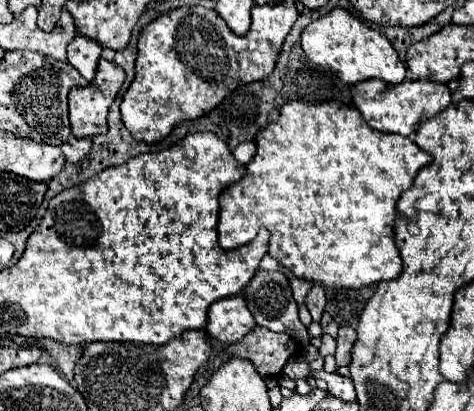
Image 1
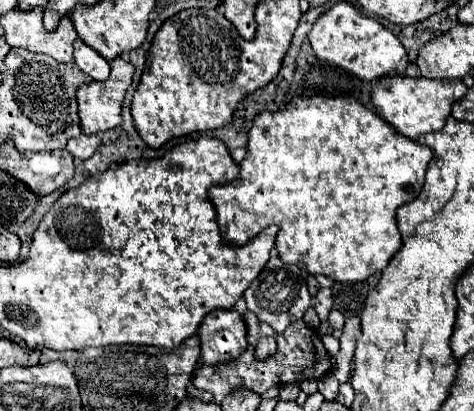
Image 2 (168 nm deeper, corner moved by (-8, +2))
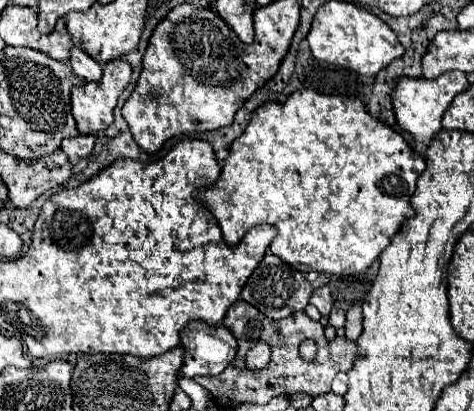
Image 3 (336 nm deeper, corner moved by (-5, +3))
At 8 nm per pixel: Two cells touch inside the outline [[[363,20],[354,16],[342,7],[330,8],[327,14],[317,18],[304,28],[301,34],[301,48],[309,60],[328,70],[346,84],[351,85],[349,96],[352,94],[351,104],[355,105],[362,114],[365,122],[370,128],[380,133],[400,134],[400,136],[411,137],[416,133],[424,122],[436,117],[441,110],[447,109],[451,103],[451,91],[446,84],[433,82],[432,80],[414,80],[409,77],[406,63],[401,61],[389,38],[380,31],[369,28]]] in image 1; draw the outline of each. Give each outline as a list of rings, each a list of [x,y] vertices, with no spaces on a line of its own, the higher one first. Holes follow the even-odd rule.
[[[330,8],[326,15],[310,22],[302,31],[302,51],[314,65],[332,72],[351,86],[371,78],[381,78],[392,85],[409,78],[406,63],[401,61],[389,38],[364,23],[347,9]]]
[[[410,77],[398,84],[388,84],[381,78],[371,78],[354,84],[349,92],[355,105],[370,128],[380,133],[411,137],[424,122],[436,117],[451,103],[451,91],[446,84],[432,80],[414,80]]]

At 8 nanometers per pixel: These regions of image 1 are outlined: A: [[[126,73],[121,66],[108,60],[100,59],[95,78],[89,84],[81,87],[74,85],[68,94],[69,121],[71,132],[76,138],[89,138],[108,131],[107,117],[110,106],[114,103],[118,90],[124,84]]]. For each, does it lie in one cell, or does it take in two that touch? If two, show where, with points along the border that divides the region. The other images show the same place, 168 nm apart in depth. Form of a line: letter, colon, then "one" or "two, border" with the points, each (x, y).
A: one

